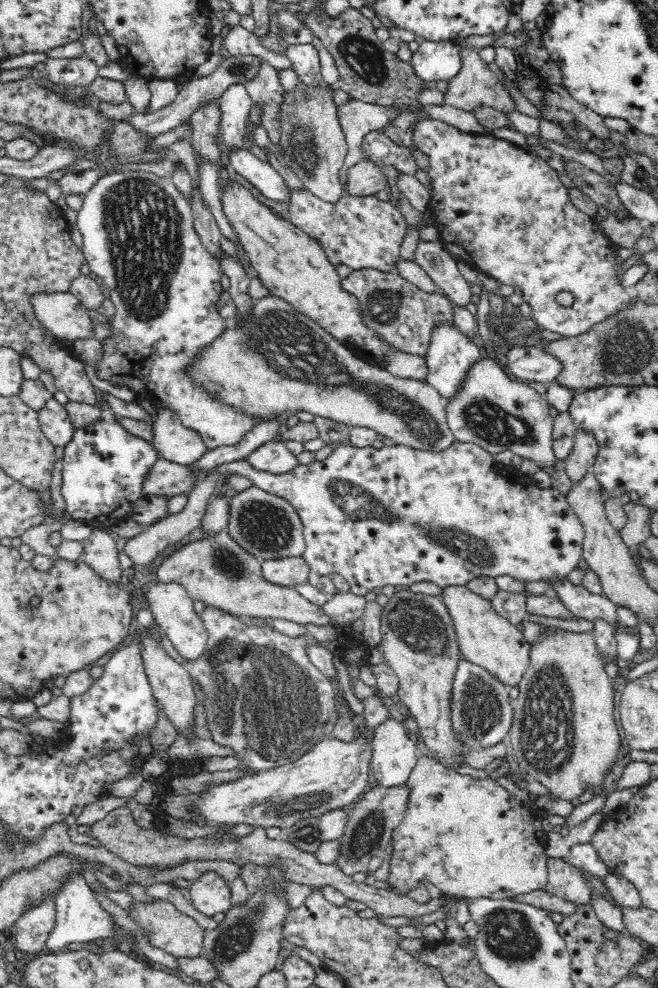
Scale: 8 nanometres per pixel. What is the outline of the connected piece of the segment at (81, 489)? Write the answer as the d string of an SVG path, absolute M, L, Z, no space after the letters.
M105 417L94 426L76 429L72 440L64 447L63 485L61 495L66 503L66 511L73 520L82 520L94 527L109 525L124 515L131 515L136 500L143 497L142 480L145 479L149 468L158 460L156 449L152 442L134 436L126 431L118 422Z

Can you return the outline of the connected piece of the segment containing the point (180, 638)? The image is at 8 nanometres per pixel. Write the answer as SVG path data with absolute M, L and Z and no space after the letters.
M158 582L157 585L150 587L146 598L156 626L166 634L178 653L188 661L196 661L205 652L209 633L201 616L194 611L193 599L188 591L178 583Z

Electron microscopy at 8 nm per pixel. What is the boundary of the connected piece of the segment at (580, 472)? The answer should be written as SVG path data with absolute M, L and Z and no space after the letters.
M577 429L572 440L572 450L565 458L565 473L571 480L580 480L586 472L593 472L599 444L590 431Z

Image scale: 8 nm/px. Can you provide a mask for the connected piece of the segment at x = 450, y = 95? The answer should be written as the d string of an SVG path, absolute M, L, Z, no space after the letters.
M465 47L461 50L462 68L460 72L448 81L448 93L445 94L445 104L472 112L475 108L488 106L508 115L517 111L517 104L508 89L498 81L498 76L490 69L487 62L480 57L482 48Z

